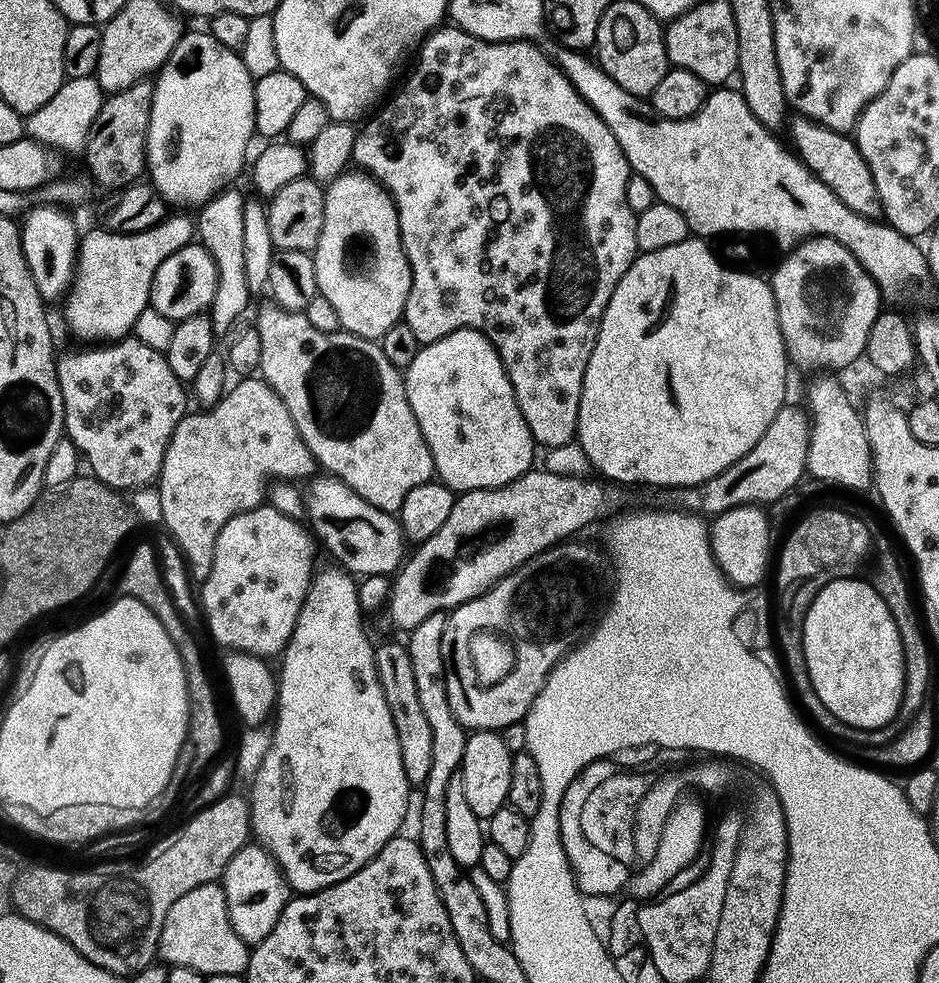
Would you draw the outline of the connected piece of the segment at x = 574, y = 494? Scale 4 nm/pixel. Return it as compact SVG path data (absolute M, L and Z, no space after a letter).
M529 470L500 488L479 488L456 496L450 518L395 573L386 605L394 627L410 634L426 618L478 598L527 560L602 519L616 504L607 483L536 471Z

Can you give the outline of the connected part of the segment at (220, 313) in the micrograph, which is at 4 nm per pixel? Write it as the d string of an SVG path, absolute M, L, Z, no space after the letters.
M225 189L216 194L209 202L204 204L199 211L200 218L196 220L196 232L198 235L199 243L211 254L212 260L216 264L216 288L215 298L213 300L210 315L212 318L212 331L215 337L227 337L233 326L234 322L245 312L248 302L251 303L252 297L247 288L247 278L245 276L244 264L244 212L243 206L245 195L240 194L236 190Z

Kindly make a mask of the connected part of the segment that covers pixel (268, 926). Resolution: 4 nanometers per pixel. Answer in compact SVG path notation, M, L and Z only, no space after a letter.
M259 843L245 844L242 850L238 850L238 854L234 854L234 858L230 858L222 877L222 887L234 934L238 934L238 938L242 938L242 942L249 946L261 944L266 934L274 930L274 922L278 922L290 899L288 882L274 857L261 848Z

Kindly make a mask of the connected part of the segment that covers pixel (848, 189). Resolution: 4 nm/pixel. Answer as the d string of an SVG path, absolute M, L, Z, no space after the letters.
M796 118L792 124L792 136L796 139L798 155L810 171L822 183L830 186L847 208L854 210L854 214L876 218L881 215L881 205L878 190L875 189L874 178L871 177L870 167L863 160L859 146L851 135L836 132L833 128L826 128L807 118Z

